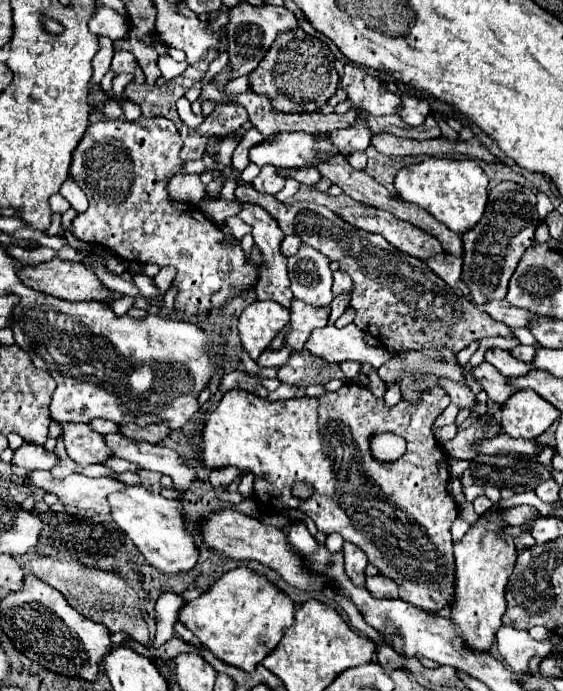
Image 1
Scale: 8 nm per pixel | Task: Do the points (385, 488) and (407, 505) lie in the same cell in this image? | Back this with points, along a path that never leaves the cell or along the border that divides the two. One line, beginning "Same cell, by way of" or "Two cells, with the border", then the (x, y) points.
Same cell, by way of (399, 490)

